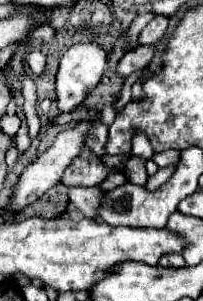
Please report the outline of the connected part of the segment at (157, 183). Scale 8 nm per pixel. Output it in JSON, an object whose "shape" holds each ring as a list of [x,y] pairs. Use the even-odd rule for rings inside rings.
{"shape":[[[172,165],[171,167],[160,168],[153,177],[149,177],[149,181],[147,181],[147,185],[145,185],[145,189],[147,191],[157,191],[171,175],[173,175],[177,165]]]}

